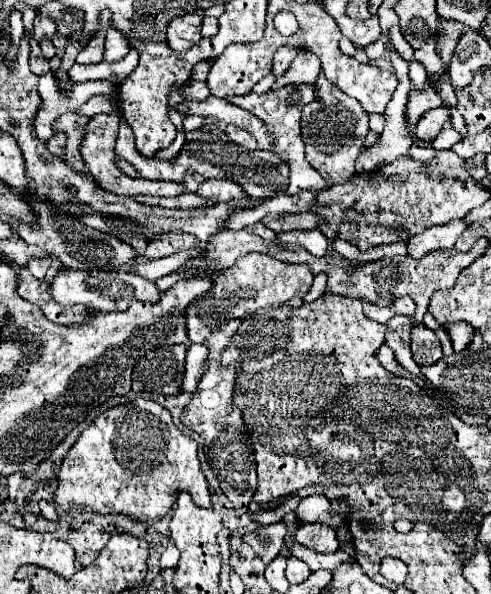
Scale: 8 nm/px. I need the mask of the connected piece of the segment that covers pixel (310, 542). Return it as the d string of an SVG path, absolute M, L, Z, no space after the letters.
M305 524L295 532L295 540L315 552L335 552L339 548L335 529L327 524Z

